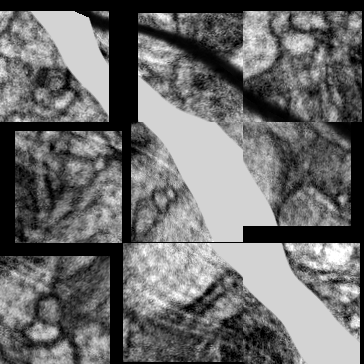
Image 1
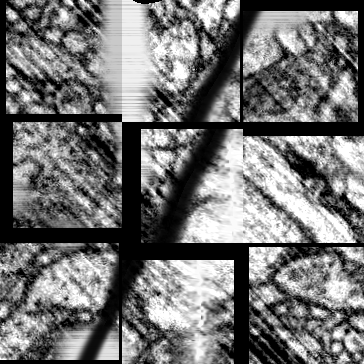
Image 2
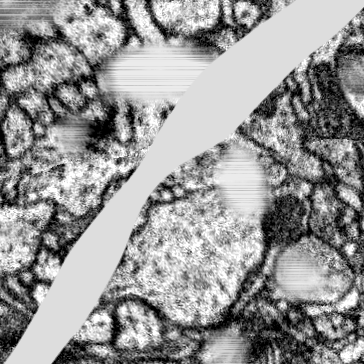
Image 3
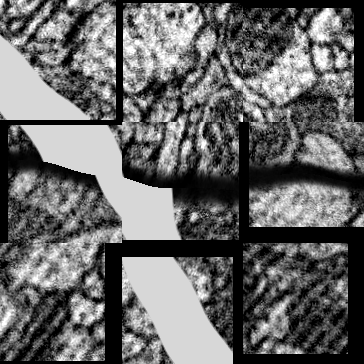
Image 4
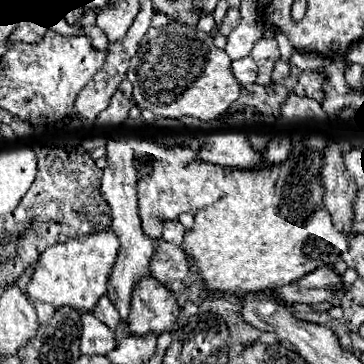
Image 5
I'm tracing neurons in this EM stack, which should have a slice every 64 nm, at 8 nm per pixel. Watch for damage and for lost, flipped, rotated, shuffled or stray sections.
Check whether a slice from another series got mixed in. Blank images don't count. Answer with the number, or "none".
none

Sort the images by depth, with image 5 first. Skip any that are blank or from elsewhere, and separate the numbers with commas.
5, 4, 2, 1, 3

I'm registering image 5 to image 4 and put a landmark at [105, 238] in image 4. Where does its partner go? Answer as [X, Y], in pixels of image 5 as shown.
[91, 248]

